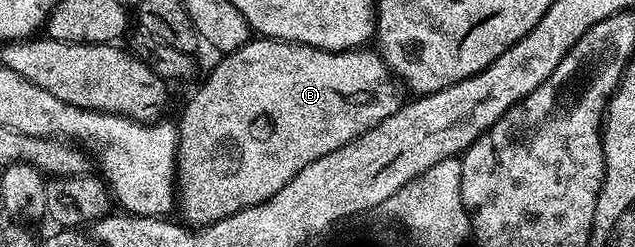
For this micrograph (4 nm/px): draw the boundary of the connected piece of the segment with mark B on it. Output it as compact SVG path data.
M265 37L251 38L249 43L245 43L240 49L223 54L222 59L210 71L210 76L202 83L202 88L191 97L186 109L182 113L182 123L178 132L178 183L180 186L180 203L187 207L185 222L190 225L205 225L215 223L222 219L222 135L226 123L234 123L234 119L244 121L240 115L240 109L250 107L250 109L272 109L268 115L280 115L280 117L312 117L312 141L308 141L308 147L302 145L306 141L292 141L300 145L292 145L294 151L290 149L290 141L284 143L286 137L282 133L276 137L278 149L282 151L282 157L276 157L276 173L272 169L272 177L268 175L268 181L258 183L254 189L246 185L242 189L242 197L248 199L259 199L265 203L267 199L275 194L275 188L282 184L288 185L300 169L312 165L320 157L348 145L356 137L360 137L368 129L380 125L392 113L396 113L402 108L404 96L398 88L399 80L390 66L382 59L377 50L371 49L347 49L345 51L323 51L320 47L305 47L302 43L292 43L280 39L268 39Z

